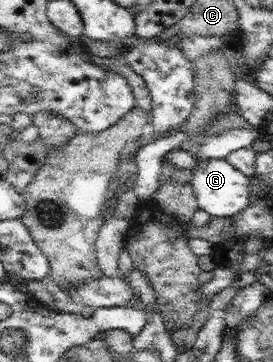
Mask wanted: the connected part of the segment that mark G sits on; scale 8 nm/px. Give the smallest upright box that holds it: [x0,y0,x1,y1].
[190,159,250,217]

